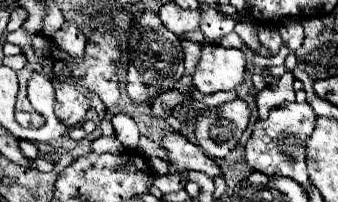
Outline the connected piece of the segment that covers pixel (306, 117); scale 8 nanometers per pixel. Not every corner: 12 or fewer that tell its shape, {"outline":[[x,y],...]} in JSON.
{"outline":[[287,103],[255,123],[251,169],[307,185],[315,113]]}

